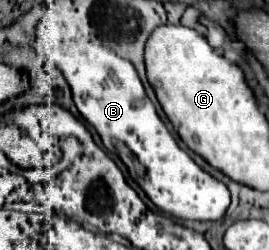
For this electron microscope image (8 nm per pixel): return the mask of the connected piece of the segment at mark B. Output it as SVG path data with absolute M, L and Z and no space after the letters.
M39 22L35 42L39 54L43 52L65 74L81 116L97 130L105 148L123 160L131 178L157 208L183 220L221 220L225 216L229 206L227 186L203 172L177 146L129 60L115 56L103 44L65 38L63 28L55 22Z

